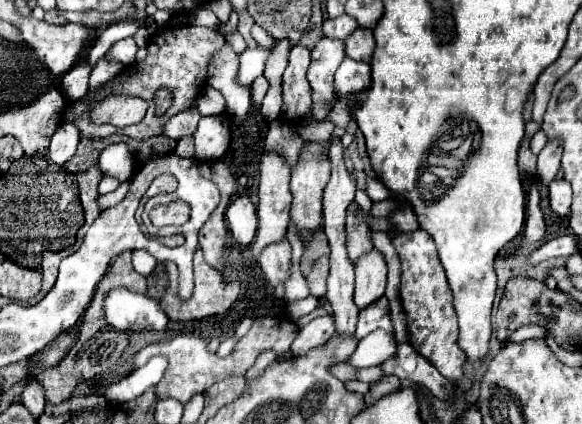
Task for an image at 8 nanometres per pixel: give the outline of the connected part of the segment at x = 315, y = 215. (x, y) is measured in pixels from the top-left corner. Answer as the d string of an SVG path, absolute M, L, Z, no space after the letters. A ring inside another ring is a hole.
M324 141L322 143L308 143L308 147L304 149L304 153L300 157L300 163L292 169L290 191L294 195L294 201L292 201L292 209L290 209L290 219L296 223L302 239L308 239L318 229L318 225L322 221L322 191L330 179L328 159L324 159L324 161L318 159L322 145L324 145Z

